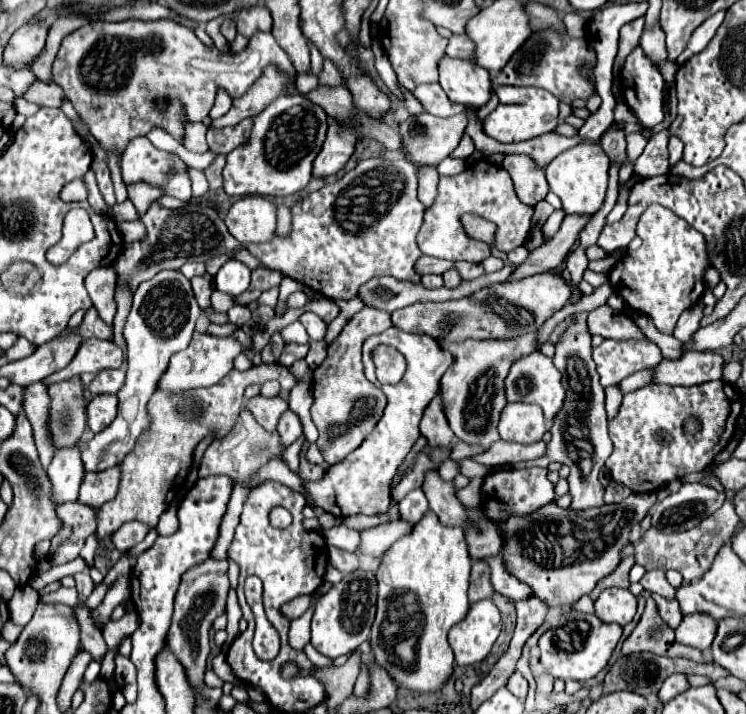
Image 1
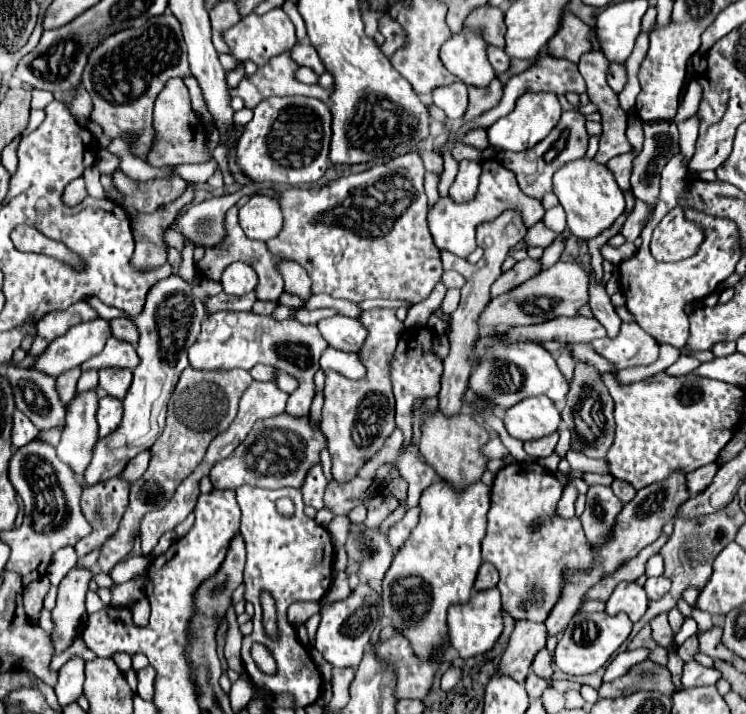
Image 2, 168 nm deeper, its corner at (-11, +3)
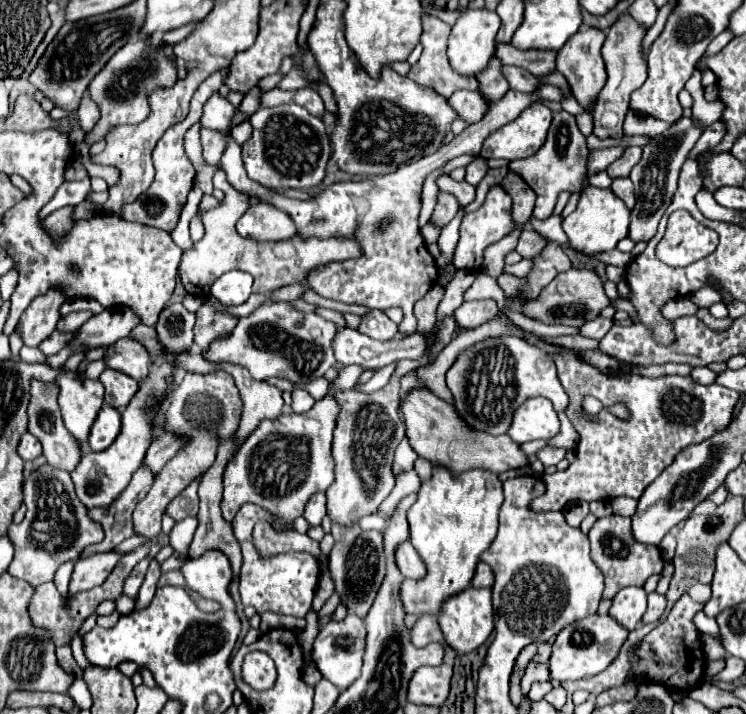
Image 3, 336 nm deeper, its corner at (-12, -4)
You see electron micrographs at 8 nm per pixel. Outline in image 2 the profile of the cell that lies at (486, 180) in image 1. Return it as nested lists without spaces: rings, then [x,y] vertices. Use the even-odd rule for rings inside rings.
[[[485,159],[481,161],[481,177],[479,177],[479,189],[475,193],[475,197],[471,201],[465,201],[465,203],[457,203],[457,201],[451,201],[449,195],[441,197],[427,213],[427,223],[429,223],[429,231],[431,235],[435,237],[435,245],[443,251],[451,251],[455,253],[457,257],[467,257],[469,253],[475,251],[477,243],[475,243],[475,227],[481,223],[481,221],[491,221],[495,217],[499,217],[503,211],[507,209],[515,209],[517,213],[523,215],[525,219],[525,227],[533,227],[535,223],[539,223],[545,215],[545,209],[541,205],[541,201],[533,199],[533,197],[527,197],[517,181],[515,181],[515,175],[505,169],[499,161],[495,159]]]

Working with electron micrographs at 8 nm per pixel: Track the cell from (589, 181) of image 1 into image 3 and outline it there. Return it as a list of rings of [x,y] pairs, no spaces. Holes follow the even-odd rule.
[[[586,186],[582,190],[580,202],[576,210],[564,218],[562,228],[568,236],[570,246],[586,256],[594,256],[600,252],[614,250],[616,244],[628,236],[628,224],[630,224],[630,210],[626,204],[612,194],[612,190],[600,190],[594,186]]]

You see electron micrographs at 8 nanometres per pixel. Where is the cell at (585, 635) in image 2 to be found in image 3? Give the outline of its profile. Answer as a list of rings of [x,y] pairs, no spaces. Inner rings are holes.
[[[592,614],[574,624],[566,626],[552,644],[552,656],[548,662],[550,678],[554,680],[580,680],[594,674],[600,674],[620,652],[620,646],[628,638],[628,630],[622,628],[614,618]]]

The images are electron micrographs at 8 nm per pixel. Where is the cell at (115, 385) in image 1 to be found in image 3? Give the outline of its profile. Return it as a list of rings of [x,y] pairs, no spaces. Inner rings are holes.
[[[106,368],[100,374],[100,382],[106,388],[106,396],[104,402],[112,408],[124,408],[132,396],[138,392],[138,382],[126,374],[120,374],[118,370]]]

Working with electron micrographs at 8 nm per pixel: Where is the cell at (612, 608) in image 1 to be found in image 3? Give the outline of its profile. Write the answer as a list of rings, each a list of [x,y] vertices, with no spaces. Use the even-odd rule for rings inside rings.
[[[622,588],[614,598],[612,598],[612,608],[610,616],[624,626],[626,630],[634,630],[642,616],[646,612],[646,592],[644,588]]]

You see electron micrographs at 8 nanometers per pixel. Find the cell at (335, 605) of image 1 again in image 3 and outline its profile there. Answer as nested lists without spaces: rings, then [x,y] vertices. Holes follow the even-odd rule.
[[[348,614],[340,622],[328,622],[326,626],[322,626],[312,650],[312,660],[318,672],[322,674],[322,678],[330,680],[338,688],[348,688],[360,676],[362,656],[364,656],[364,638],[366,638],[364,620],[360,620],[354,614]]]

